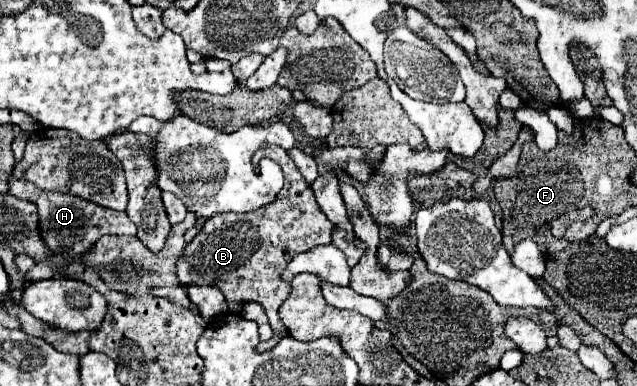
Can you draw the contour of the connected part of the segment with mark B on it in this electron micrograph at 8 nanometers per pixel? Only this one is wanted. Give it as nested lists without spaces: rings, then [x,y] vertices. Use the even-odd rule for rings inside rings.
[[[267,146],[255,154],[253,162],[261,158],[273,158],[283,170],[285,184],[277,198],[253,212],[225,212],[209,218],[199,234],[185,246],[181,260],[177,260],[177,276],[183,286],[217,284],[225,292],[233,312],[239,312],[239,302],[261,302],[273,332],[279,332],[285,330],[285,326],[281,324],[277,310],[291,292],[291,284],[283,280],[283,272],[293,256],[329,244],[333,224],[315,204],[311,186],[305,182],[287,150],[281,146]]]

